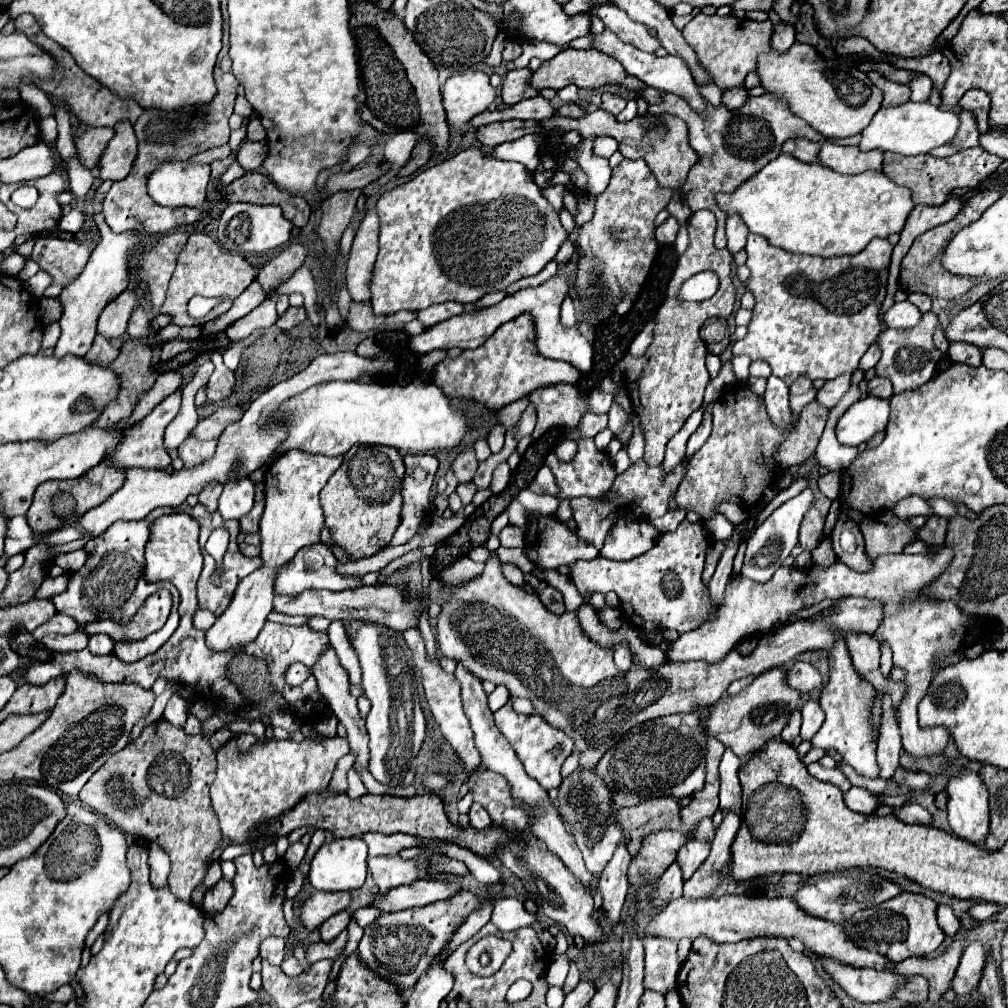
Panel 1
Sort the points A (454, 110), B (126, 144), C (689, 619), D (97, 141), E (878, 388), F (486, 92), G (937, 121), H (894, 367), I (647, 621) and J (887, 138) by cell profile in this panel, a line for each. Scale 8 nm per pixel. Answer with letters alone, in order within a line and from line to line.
A F
B
C I
D
E
G J
H

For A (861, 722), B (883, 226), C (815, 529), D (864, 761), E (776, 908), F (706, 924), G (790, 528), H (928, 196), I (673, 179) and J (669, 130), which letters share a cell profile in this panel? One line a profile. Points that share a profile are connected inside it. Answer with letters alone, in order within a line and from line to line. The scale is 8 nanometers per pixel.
A D
B
C
E F
G
H
I J

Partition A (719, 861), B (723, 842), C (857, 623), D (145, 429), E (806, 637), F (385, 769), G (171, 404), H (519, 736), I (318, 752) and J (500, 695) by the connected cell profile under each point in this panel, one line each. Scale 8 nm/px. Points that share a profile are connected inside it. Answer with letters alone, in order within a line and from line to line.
A B
C E
D G
F
H
I
J

